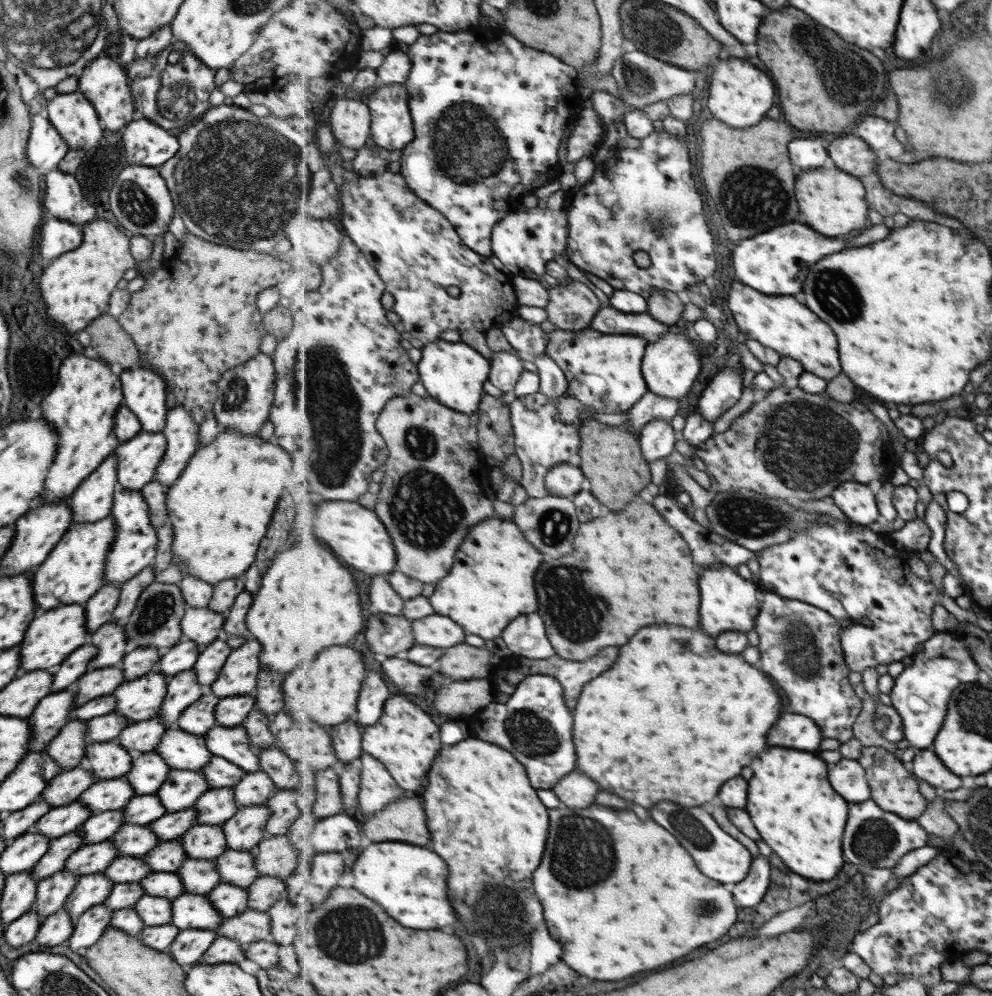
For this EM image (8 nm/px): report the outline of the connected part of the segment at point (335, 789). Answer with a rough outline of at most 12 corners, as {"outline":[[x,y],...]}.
{"outline":[[339,767],[316,771],[313,811],[319,820],[343,812]]}

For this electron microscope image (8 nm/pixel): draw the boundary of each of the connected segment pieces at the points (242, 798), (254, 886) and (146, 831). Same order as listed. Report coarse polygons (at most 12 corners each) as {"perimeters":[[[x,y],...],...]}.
{"perimeters":[[[259,770],[233,787],[237,806],[263,805],[277,791]],[[259,876],[245,890],[248,908],[263,912],[284,898],[283,878]],[[125,824],[110,839],[119,856],[143,857],[161,840]]]}

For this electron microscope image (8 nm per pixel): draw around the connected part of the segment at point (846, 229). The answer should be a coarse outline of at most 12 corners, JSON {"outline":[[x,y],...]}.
{"outline":[[829,166],[799,174],[805,224],[825,236],[865,229],[859,178]]}

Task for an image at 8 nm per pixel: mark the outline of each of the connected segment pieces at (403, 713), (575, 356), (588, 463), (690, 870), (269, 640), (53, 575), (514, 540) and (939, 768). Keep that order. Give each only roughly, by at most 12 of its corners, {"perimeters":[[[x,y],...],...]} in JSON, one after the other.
{"perimeters":[[[409,698],[365,728],[364,752],[415,792],[441,750],[439,726]],[[555,328],[546,352],[569,394],[623,414],[650,391],[649,343]],[[585,420],[583,472],[611,510],[651,482],[640,439]],[[551,808],[563,960],[625,980],[723,938],[732,887],[655,820]],[[297,540],[261,578],[245,626],[289,672],[363,626],[353,574]],[[111,514],[75,523],[33,574],[39,612],[104,582]],[[513,517],[471,527],[431,604],[493,640],[539,610],[545,556]],[[931,750],[912,760],[915,774],[937,788],[957,790],[963,778]]]}

